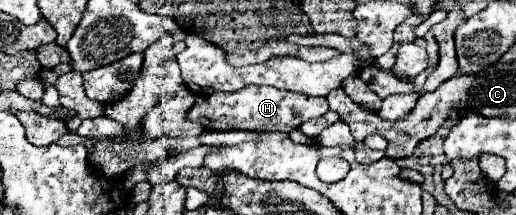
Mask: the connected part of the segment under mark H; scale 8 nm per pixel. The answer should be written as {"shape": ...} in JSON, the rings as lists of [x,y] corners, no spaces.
{"shape":[[[247,86],[239,92],[219,92],[209,96],[199,96],[189,120],[201,122],[205,130],[279,130],[291,132],[299,128],[305,120],[319,118],[329,110],[325,98],[315,98],[307,94],[297,94],[291,90],[279,90],[273,86]]]}

